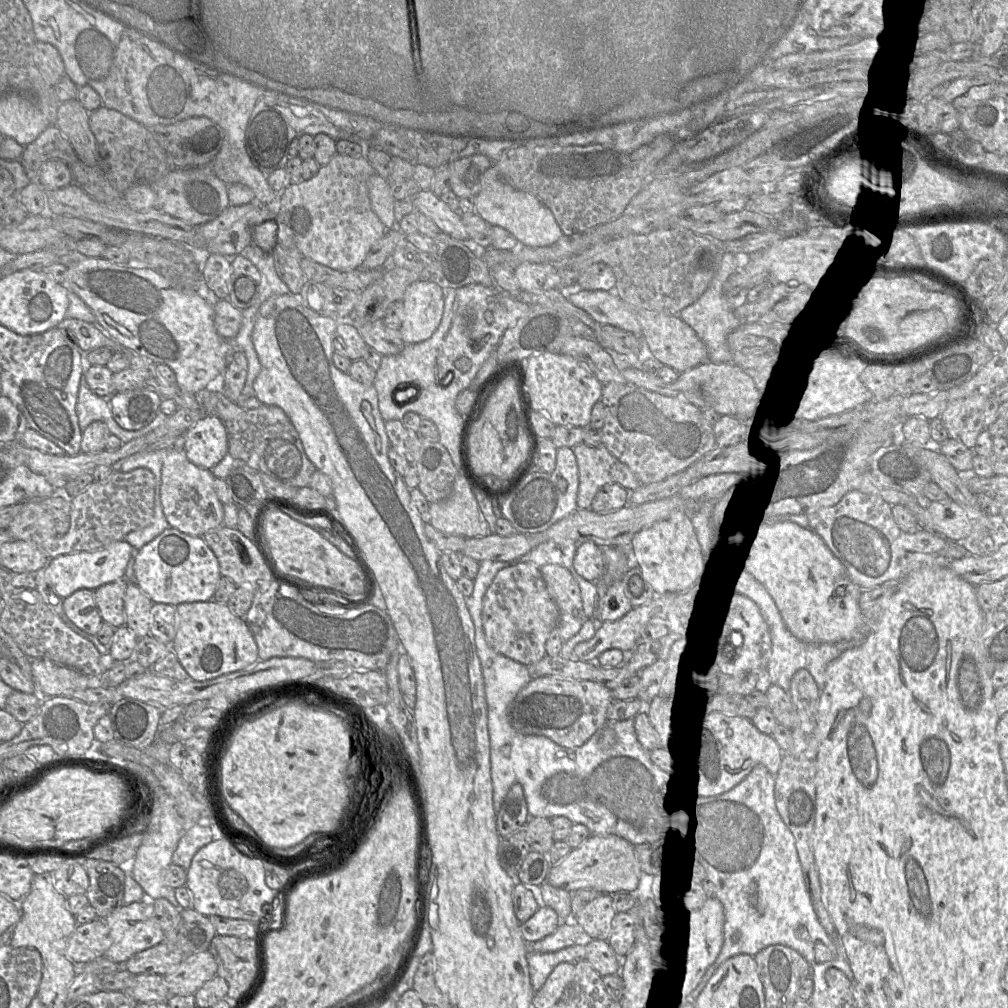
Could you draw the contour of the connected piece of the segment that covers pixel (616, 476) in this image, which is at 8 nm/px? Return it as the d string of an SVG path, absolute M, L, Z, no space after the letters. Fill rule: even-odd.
M584 443L573 447L578 472L578 509L590 509L596 493L606 484L619 484L628 491L642 484L636 475L603 445L588 446Z

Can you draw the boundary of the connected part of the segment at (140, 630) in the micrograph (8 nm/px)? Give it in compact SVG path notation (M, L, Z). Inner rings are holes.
M128 582L124 595L125 625L137 638L149 635L153 603L135 582Z

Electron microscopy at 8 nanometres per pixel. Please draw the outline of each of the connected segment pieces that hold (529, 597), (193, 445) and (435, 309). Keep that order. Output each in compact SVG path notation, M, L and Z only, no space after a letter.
M524 562L500 570L487 589L482 623L489 646L523 665L532 665L546 655L546 641L559 624L559 609L550 596L540 568Z
M207 415L184 434L184 451L195 465L211 470L228 454L228 436L223 422Z
M418 280L406 289L399 329L404 344L420 343L433 335L442 320L445 294L439 285L426 280Z

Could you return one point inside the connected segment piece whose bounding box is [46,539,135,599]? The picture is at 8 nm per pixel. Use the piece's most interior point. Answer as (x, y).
(68, 573)

